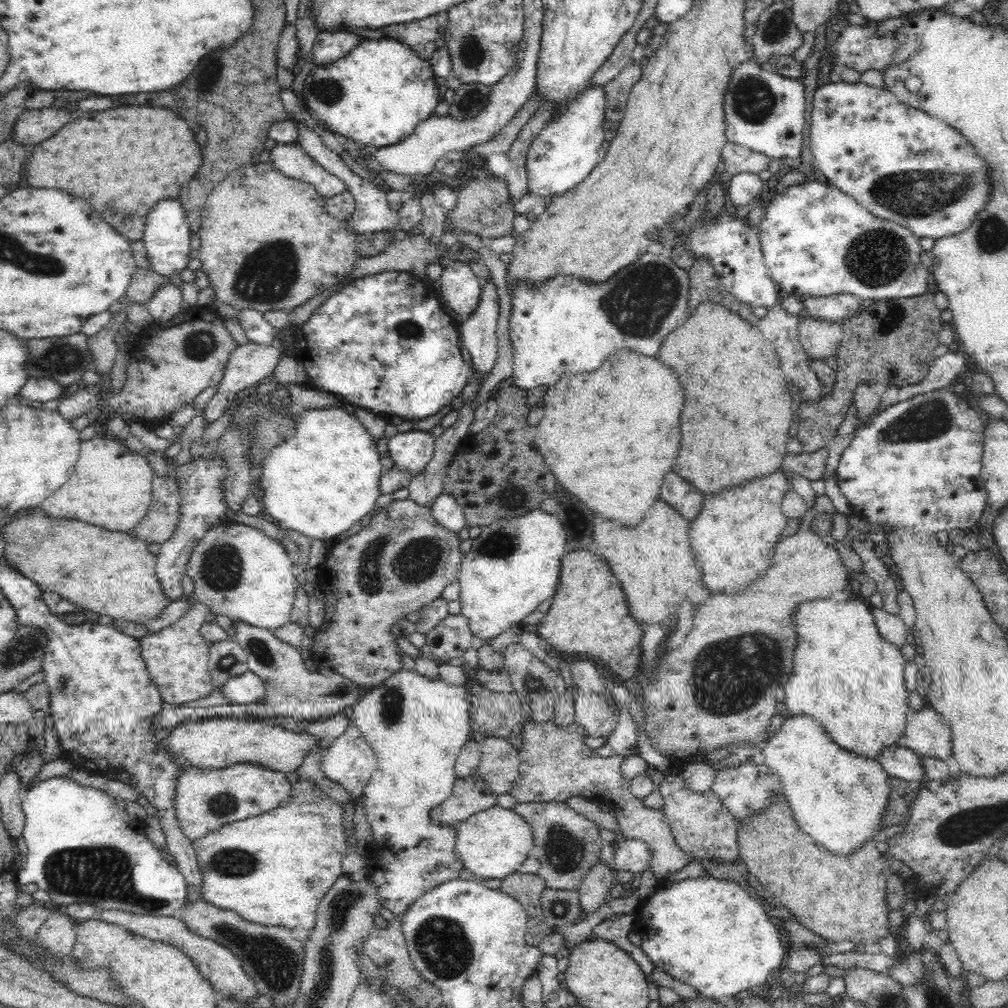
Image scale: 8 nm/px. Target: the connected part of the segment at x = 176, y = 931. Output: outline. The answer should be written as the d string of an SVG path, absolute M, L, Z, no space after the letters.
M104 908L100 910L100 918L104 922L111 922L120 926L127 927L134 934L142 934L144 938L152 940L159 940L160 942L170 943L172 946L184 951L184 954L194 962L196 968L203 974L203 977L211 982L214 986L215 992L218 996L225 996L226 998L234 998L241 1004L246 1004L248 1000L256 998L256 987L254 981L246 975L238 958L230 950L220 946L210 938L198 936L194 931L190 930L181 918L174 916L154 916L148 914L136 914L135 912L128 912L127 910L120 910L119 908Z

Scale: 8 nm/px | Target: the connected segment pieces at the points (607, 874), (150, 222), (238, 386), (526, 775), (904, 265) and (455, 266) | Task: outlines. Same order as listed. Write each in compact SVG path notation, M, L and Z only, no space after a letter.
M598 861L577 888L578 902L583 916L594 914L604 903L606 894L614 886L613 869Z
M178 199L160 200L147 217L147 224L143 231L143 241L146 246L148 258L150 259L151 269L156 273L168 277L170 284L180 289L185 284L180 278L179 273L187 268L188 254L190 248L190 226L187 224L187 217L182 203Z
M252 342L238 345L224 366L217 390L229 395L260 382L273 373L280 353L277 347L259 346Z
M528 721L521 730L524 739L519 752L519 777L509 790L518 804L526 802L564 802L572 796L583 796L604 802L617 817L622 839L644 842L648 849L648 868L659 880L667 880L691 858L676 844L662 810L649 809L631 793L630 781L623 776L622 764L626 757L612 755L601 758L583 742L584 730L576 722L568 728L559 728L552 721L537 724Z
M817 177L788 186L776 193L757 228L762 258L781 295L827 297L849 294L865 303L910 298L926 293L929 272L921 264L920 239L896 222L872 215L852 195Z
M451 262L440 278L441 295L456 314L468 318L478 308L482 283L468 264Z

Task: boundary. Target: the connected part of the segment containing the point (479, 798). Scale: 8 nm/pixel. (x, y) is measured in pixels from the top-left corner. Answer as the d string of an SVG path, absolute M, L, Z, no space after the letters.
M472 773L466 778L455 780L452 792L430 812L430 819L437 826L456 827L470 816L496 805L496 794L482 780Z

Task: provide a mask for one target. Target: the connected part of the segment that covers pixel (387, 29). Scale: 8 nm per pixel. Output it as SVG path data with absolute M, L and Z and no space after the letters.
M444 11L417 21L391 24L376 28L385 37L396 39L411 47L422 59L430 60L436 52L436 40L445 34L449 12Z

